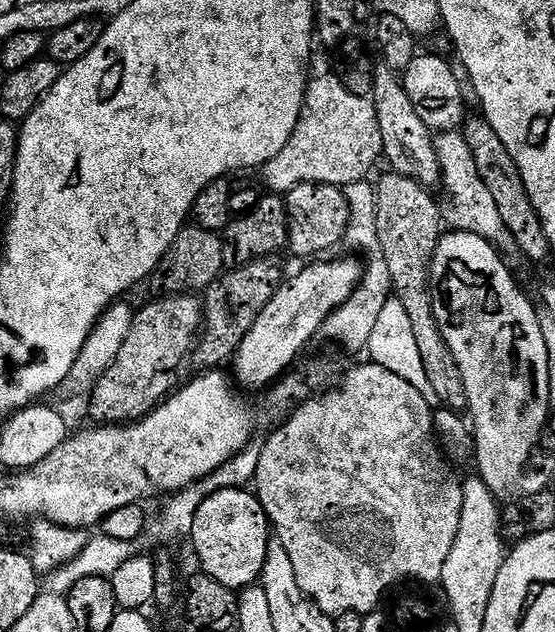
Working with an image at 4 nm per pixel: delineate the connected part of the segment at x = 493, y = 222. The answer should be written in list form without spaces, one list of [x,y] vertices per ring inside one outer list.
[[[459,130],[444,131],[435,136],[435,147],[439,165],[441,167],[441,184],[451,203],[451,212],[446,215],[447,226],[451,230],[474,233],[492,244],[496,250],[506,257],[517,256],[517,242],[511,237],[499,216],[498,205],[490,194],[490,189],[483,184],[478,174],[478,167],[474,162],[473,153],[466,144],[463,134]]]

